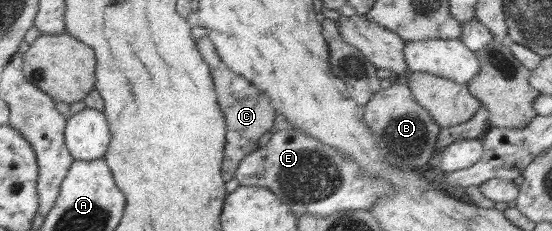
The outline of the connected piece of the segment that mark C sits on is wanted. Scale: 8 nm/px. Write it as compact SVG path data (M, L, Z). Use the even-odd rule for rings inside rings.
M206 35L197 40L197 49L200 51L204 62L209 66L217 102L225 118L226 147L221 165L221 175L224 182L228 182L234 178L234 173L243 159L259 148L258 140L260 140L260 137L277 125L278 120L268 96L258 88L254 88L252 83L247 81L247 78L236 74L230 68L226 68L224 62L218 58L212 42L209 38L206 38Z

